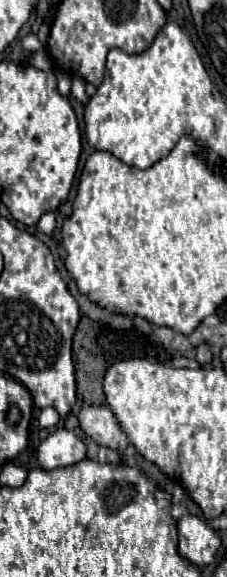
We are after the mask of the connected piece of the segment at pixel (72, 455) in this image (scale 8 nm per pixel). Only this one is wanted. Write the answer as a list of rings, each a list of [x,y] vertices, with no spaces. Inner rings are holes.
[[[57,428],[39,444],[37,458],[39,458],[39,466],[43,470],[51,472],[55,468],[71,466],[71,464],[83,460],[85,444],[73,430]]]

